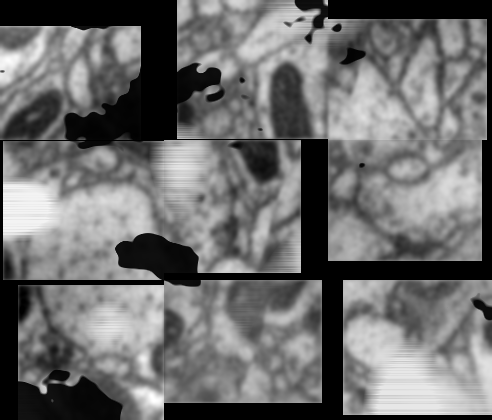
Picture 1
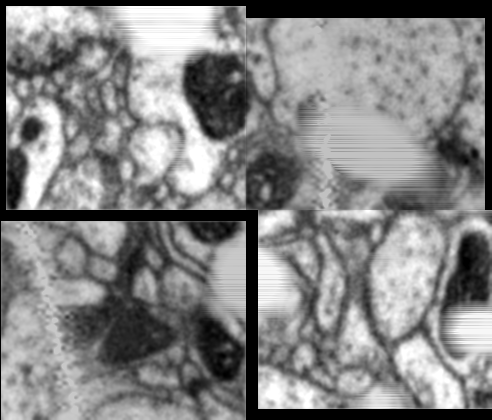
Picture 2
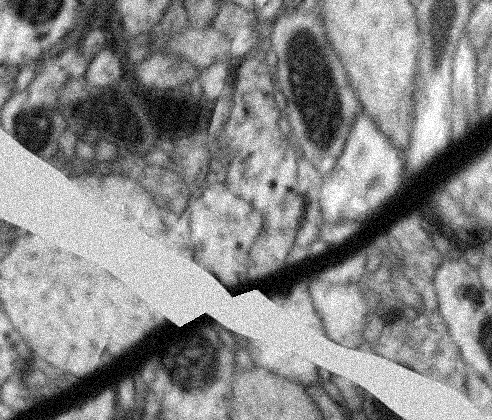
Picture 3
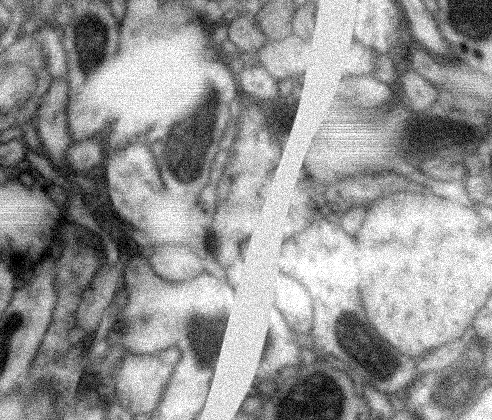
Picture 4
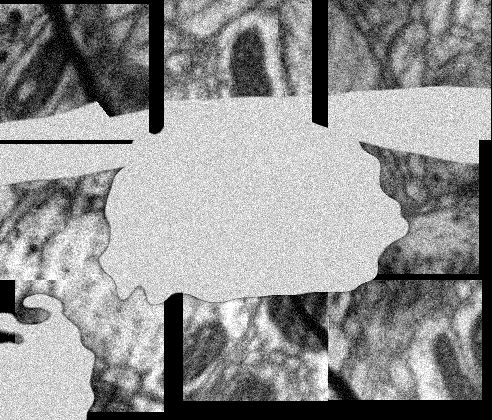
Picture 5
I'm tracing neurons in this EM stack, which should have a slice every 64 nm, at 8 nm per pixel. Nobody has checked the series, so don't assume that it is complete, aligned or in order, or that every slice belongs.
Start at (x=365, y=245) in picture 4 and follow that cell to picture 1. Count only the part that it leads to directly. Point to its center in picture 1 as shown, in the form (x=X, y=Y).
(x=94, y=263)

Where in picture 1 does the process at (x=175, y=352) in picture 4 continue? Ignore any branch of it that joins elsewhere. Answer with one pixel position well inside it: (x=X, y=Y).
(x=376, y=342)

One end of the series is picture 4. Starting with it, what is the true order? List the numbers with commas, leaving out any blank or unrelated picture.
4, 3, 2, 5, 1

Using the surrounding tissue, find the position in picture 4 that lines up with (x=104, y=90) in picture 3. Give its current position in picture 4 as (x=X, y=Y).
(x=418, y=107)

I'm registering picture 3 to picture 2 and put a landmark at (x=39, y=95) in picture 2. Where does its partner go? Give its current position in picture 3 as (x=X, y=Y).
(x=464, y=264)

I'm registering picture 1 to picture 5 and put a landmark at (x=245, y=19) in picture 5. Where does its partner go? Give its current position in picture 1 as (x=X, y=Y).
(x=280, y=52)

